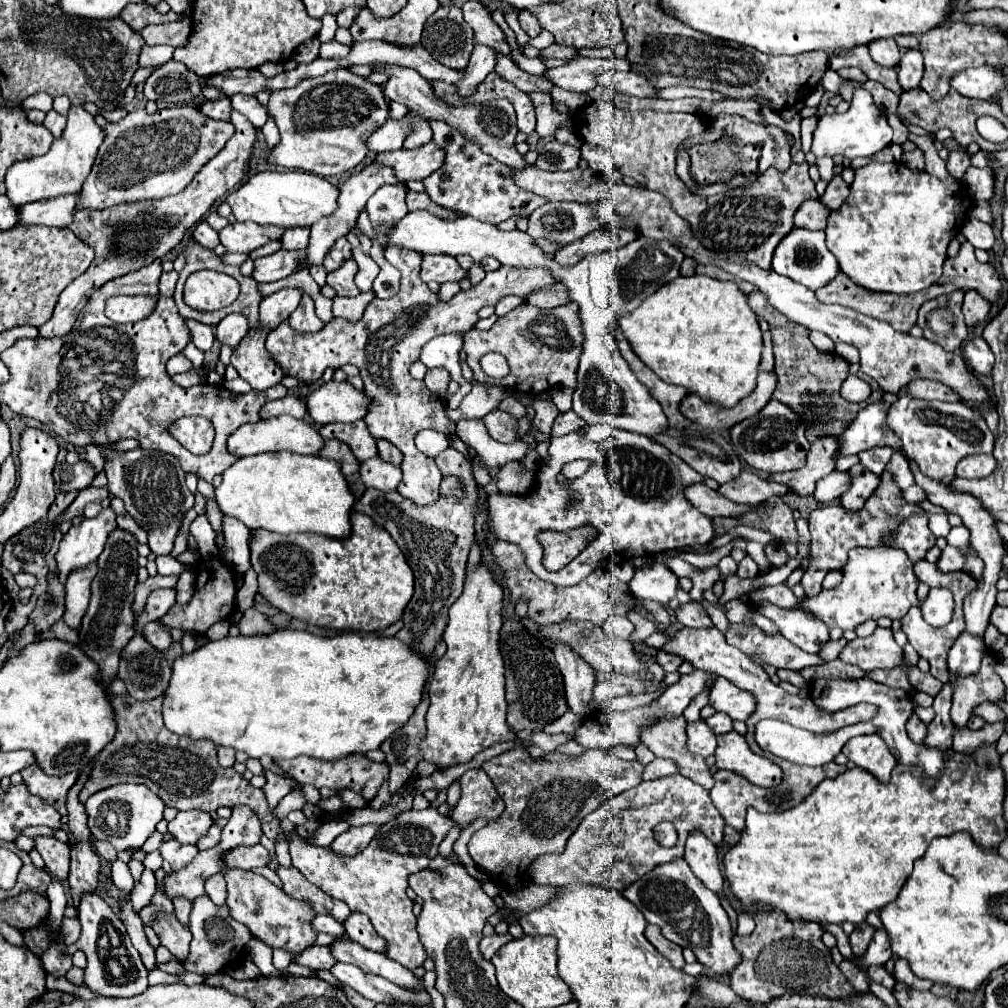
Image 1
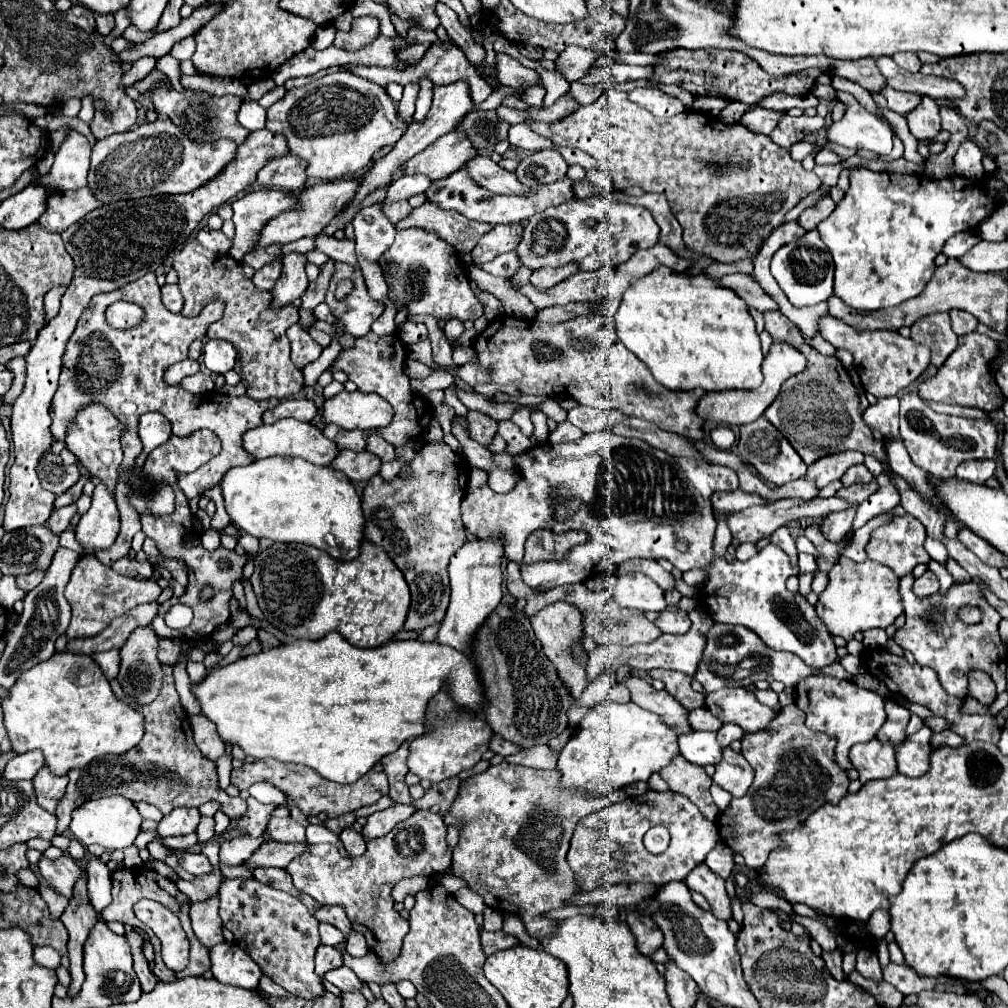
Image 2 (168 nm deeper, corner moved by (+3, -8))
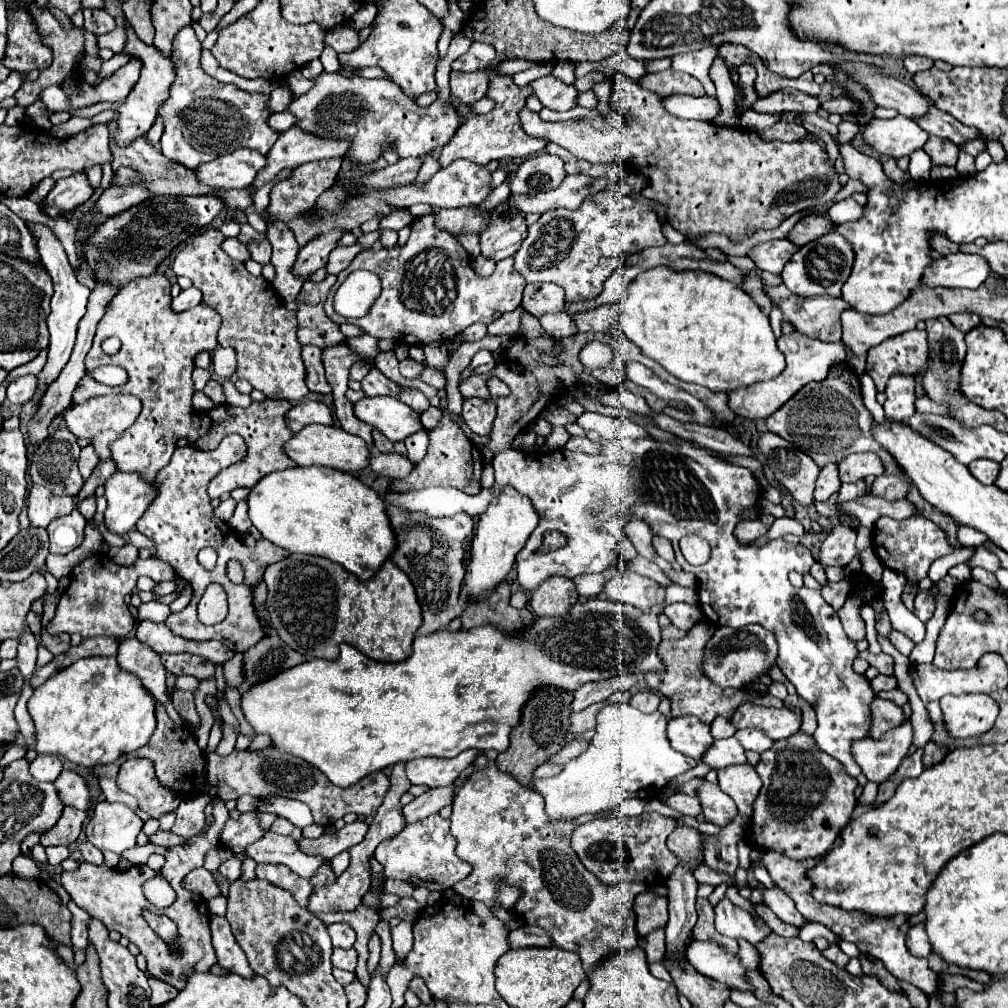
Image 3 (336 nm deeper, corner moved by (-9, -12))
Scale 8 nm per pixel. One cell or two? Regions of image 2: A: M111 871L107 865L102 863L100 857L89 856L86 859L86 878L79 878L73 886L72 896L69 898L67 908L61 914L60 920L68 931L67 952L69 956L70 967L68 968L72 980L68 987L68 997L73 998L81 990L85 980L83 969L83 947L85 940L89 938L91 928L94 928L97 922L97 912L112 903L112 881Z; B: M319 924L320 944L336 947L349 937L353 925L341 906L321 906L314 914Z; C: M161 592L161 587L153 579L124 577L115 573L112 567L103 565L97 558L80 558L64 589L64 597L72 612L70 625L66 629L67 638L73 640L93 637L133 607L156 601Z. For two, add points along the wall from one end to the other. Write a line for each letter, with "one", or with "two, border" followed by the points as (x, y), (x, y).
A: two, border (86, 877), (87, 896), (96, 912)
B: two, border (320, 922), (326, 921), (334, 925), (344, 938)
C: one

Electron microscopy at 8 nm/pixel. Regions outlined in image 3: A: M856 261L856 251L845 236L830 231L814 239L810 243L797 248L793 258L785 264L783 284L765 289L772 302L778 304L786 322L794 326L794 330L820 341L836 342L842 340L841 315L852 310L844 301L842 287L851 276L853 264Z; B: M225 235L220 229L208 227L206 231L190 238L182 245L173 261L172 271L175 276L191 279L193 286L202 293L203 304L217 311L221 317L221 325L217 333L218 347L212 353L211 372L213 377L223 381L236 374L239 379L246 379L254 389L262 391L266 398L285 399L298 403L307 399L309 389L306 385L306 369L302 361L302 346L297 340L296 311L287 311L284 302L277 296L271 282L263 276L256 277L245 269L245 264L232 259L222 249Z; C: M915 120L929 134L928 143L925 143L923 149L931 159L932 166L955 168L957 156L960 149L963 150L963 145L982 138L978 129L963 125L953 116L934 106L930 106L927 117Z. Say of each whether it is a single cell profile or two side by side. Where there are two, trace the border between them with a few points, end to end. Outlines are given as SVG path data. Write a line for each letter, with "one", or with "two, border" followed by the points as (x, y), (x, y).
A: two, border (783, 284), (796, 294), (805, 296), (818, 294), (840, 295)
B: two, border (218, 346), (228, 346), (234, 351), (236, 356), (235, 373)
C: two, border (929, 136), (933, 135), (944, 138), (952, 142), (959, 149)

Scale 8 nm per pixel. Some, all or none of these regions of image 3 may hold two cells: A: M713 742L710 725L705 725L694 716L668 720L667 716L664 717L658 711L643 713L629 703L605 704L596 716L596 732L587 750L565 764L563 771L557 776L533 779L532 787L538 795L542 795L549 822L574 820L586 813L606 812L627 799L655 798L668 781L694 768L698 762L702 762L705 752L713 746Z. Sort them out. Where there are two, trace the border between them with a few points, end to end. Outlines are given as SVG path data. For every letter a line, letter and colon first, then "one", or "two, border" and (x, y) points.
A: two, border (668, 720), (666, 732), (670, 744), (681, 753), (698, 761)

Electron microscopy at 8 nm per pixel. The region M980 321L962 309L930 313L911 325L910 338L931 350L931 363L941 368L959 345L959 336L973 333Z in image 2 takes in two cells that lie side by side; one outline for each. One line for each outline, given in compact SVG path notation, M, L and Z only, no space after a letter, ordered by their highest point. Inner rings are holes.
M952 309L948 312L951 317L951 326L957 336L967 335L973 333L980 321L974 315L970 315L962 309Z
M948 312L930 313L911 325L910 338L931 350L931 363L941 368L959 345Z

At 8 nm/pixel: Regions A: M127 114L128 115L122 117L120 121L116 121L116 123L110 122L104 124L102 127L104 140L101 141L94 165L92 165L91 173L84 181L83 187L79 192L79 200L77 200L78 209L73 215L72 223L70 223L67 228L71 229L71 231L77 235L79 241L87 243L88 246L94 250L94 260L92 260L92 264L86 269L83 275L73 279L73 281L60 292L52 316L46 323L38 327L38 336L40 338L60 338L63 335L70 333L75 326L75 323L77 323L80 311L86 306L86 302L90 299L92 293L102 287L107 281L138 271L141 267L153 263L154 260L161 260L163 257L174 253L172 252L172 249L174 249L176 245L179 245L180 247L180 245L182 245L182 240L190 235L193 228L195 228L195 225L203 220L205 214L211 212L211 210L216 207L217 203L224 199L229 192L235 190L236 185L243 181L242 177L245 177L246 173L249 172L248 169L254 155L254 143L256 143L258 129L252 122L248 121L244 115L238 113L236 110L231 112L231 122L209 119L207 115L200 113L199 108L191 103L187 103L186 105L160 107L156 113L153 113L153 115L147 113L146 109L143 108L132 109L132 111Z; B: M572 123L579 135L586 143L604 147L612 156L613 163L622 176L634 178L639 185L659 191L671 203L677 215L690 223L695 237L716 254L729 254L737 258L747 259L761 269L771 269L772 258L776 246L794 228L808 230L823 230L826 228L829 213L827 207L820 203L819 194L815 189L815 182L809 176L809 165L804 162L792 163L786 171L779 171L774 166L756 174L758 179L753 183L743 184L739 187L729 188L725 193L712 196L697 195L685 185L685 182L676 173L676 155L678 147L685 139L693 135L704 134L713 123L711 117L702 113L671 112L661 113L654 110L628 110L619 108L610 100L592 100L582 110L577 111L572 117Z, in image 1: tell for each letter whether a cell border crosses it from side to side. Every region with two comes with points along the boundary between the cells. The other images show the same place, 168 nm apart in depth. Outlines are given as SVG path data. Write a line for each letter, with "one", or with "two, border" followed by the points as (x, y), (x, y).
A: two, border (231, 121), (233, 134), (179, 192), (161, 198), (124, 201), (101, 209), (78, 209)
B: two, border (818, 198), (807, 199), (798, 207), (792, 221), (795, 227)

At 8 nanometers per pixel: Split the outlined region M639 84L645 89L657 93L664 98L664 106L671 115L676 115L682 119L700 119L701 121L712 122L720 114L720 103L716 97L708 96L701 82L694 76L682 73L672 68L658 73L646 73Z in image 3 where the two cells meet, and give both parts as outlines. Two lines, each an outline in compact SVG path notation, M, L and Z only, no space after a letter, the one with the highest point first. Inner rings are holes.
M672 68L658 73L648 72L638 79L638 82L642 87L657 93L662 98L670 95L702 97L706 94L703 85L694 76Z
M670 95L664 97L664 106L671 115L682 119L700 119L712 122L720 114L720 103L716 97L690 97Z

